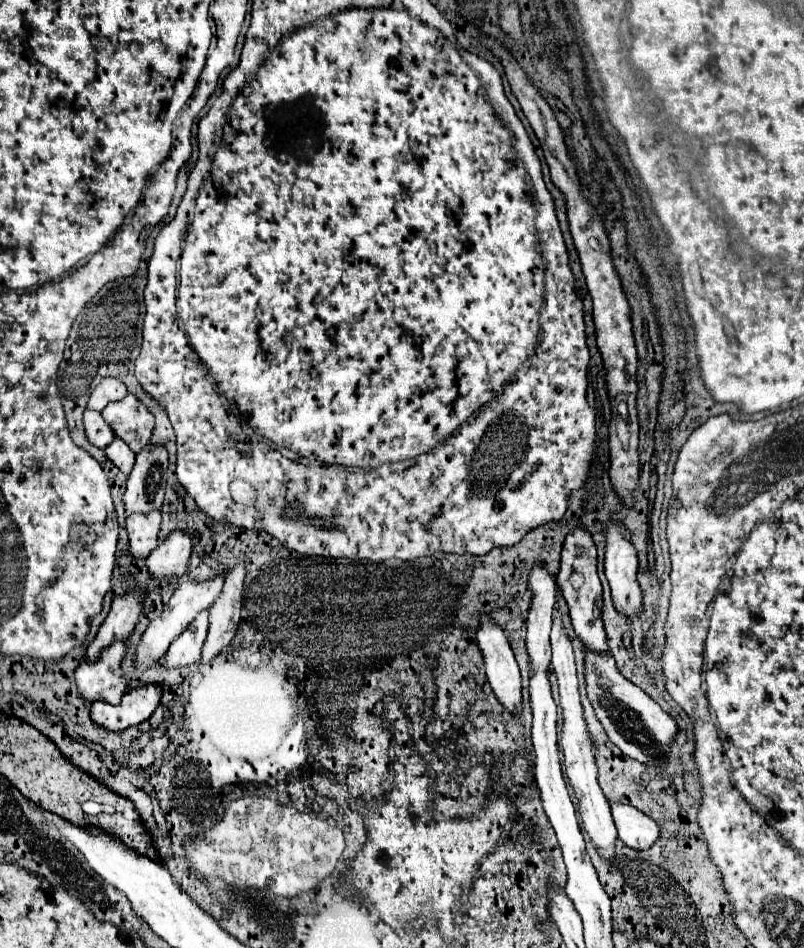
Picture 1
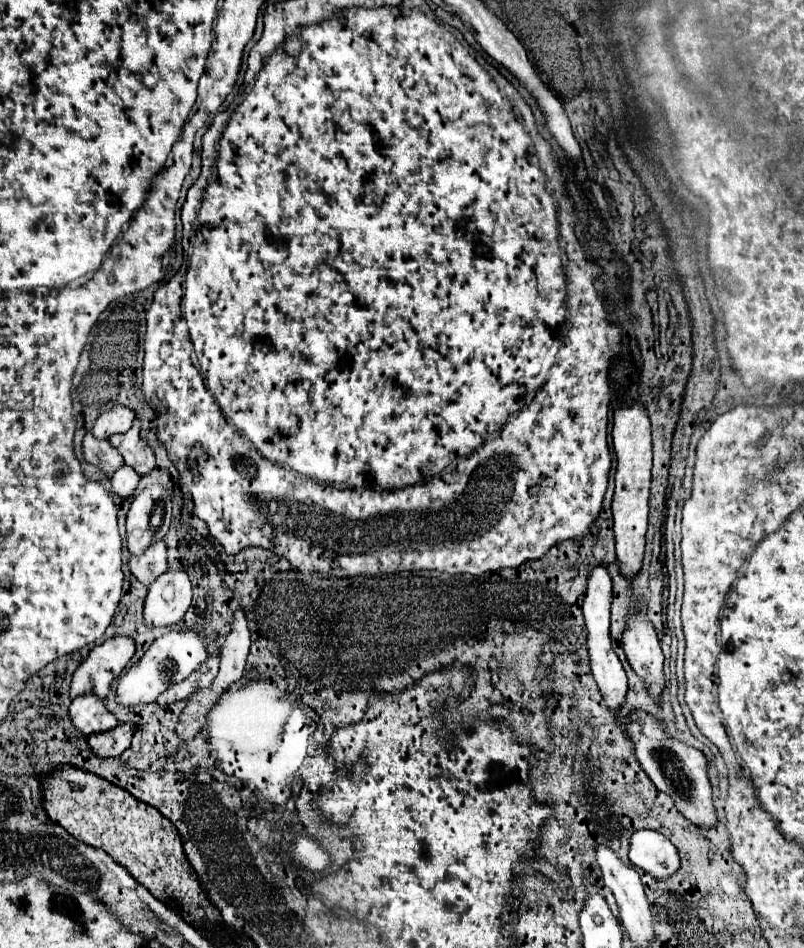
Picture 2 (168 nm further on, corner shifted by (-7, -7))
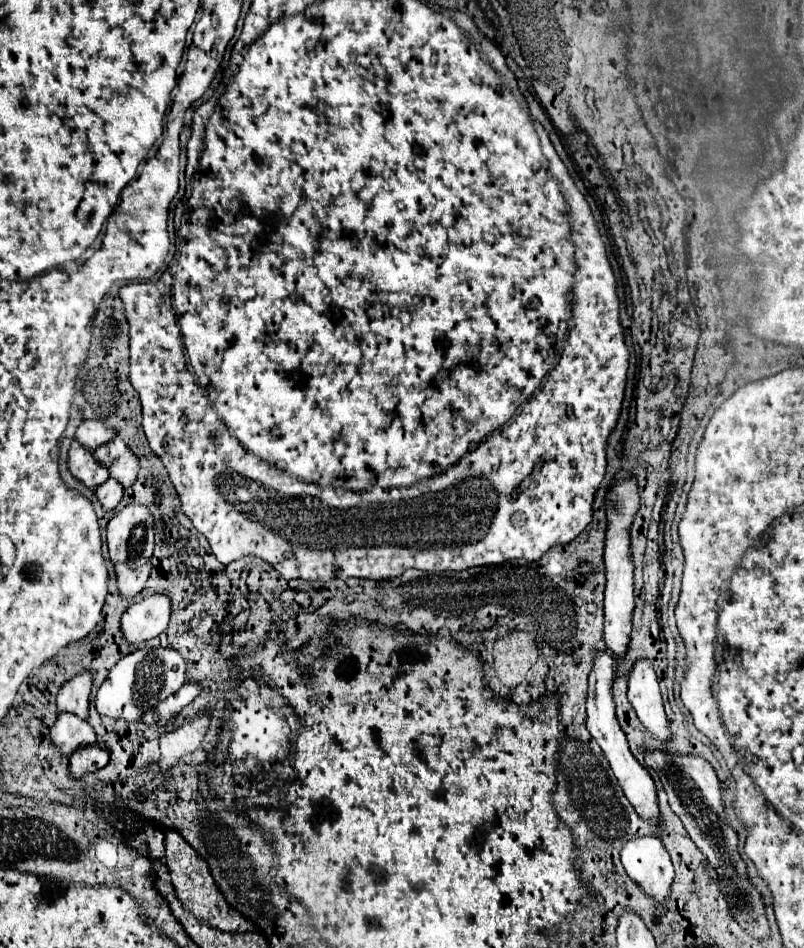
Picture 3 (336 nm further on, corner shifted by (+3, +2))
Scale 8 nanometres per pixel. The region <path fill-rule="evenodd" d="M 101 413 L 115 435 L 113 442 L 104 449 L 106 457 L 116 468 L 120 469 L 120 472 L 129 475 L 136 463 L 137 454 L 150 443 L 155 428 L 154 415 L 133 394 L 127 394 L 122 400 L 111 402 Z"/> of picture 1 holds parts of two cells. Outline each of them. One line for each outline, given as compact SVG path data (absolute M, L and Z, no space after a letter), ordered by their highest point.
M133 394L111 402L101 413L115 437L124 440L134 454L139 454L150 443L155 428L154 415Z
M114 437L113 442L104 449L106 457L116 468L120 469L123 474L129 475L133 470L133 465L136 463L136 456L128 447L128 444L120 438Z

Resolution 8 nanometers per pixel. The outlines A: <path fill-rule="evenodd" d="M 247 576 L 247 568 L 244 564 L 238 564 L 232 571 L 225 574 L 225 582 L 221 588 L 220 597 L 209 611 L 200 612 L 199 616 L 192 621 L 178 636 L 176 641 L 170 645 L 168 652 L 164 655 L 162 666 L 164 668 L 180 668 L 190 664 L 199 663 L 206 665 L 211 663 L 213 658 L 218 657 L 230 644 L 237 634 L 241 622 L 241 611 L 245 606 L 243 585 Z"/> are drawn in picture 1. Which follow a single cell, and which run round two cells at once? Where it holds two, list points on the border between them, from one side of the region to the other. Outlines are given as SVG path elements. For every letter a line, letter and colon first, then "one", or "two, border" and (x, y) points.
A: two, border (209, 611), (206, 637), (200, 651), (200, 661)

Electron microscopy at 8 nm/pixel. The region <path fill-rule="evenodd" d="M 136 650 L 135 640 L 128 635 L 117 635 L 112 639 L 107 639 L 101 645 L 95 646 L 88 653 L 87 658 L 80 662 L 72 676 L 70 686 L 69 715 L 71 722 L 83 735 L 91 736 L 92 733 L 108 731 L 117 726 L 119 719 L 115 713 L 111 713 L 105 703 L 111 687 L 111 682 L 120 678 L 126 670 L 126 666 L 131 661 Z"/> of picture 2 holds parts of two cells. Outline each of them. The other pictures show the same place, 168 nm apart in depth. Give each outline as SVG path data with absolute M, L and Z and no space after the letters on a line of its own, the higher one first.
M117 635L95 646L72 676L70 699L90 691L107 698L111 682L122 676L135 650L135 640L128 635Z
M94 691L78 695L71 700L69 715L71 722L83 735L108 731L117 726L119 719L111 713L105 703L106 698L99 697Z

